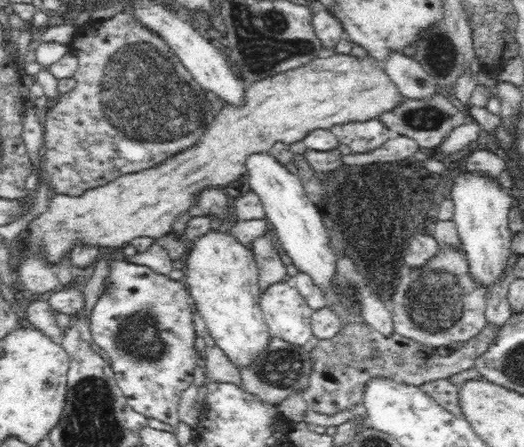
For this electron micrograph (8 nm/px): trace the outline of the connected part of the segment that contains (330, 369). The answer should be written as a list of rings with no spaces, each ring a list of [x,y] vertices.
[[[365,322],[360,325],[344,325],[336,337],[319,341],[309,353],[312,369],[309,388],[303,392],[304,400],[314,412],[330,416],[348,410],[354,404],[362,403],[366,384],[372,378],[389,378],[414,386],[439,379],[448,382],[448,378],[474,367],[474,361],[487,352],[500,329],[494,325],[487,326],[474,339],[452,351],[450,356],[439,356],[431,347],[396,332],[392,337],[386,337]]]

